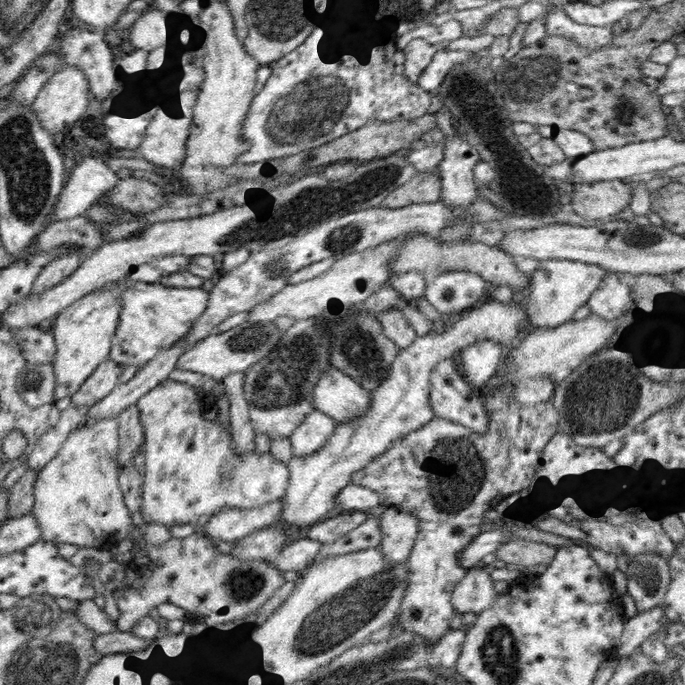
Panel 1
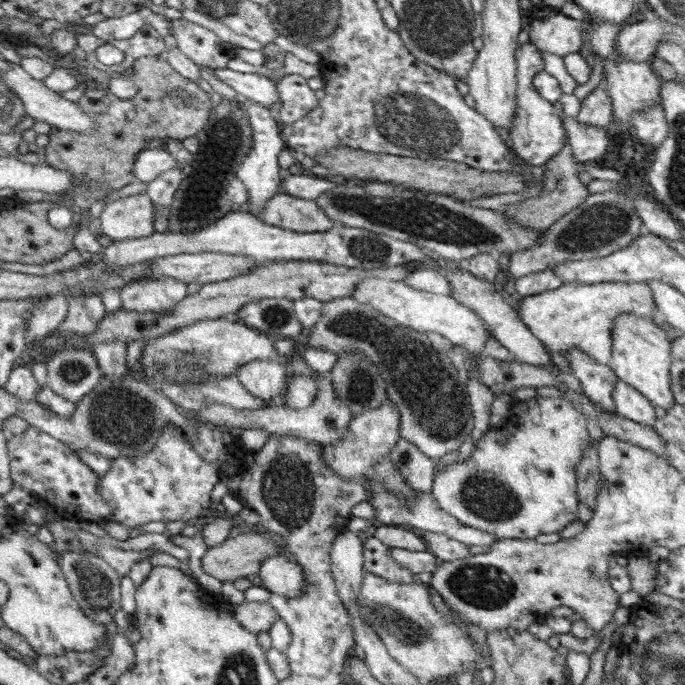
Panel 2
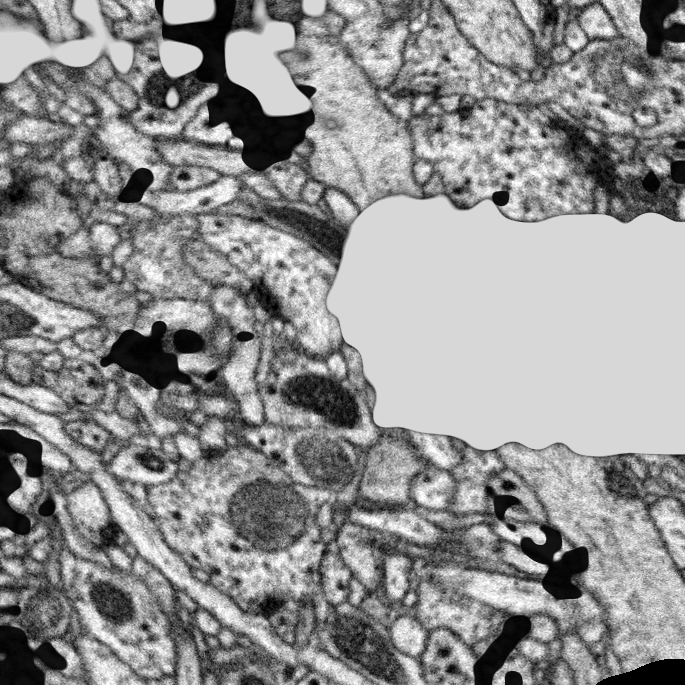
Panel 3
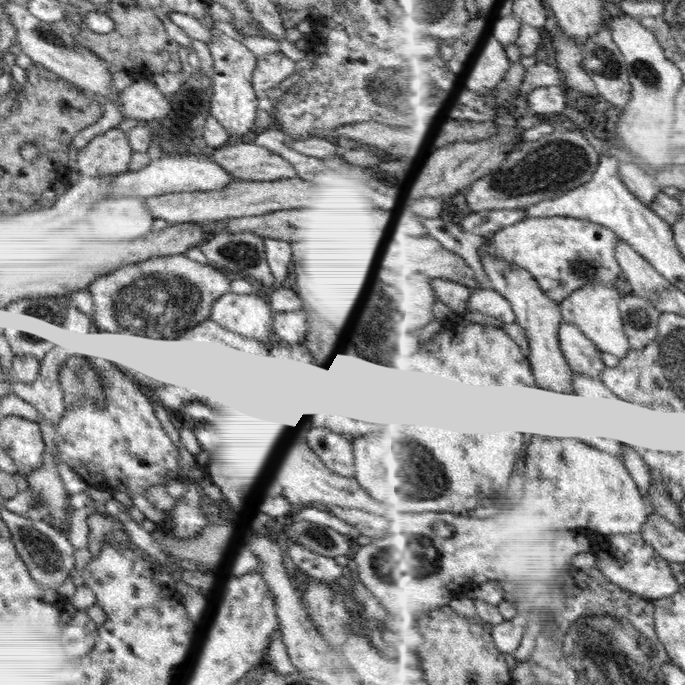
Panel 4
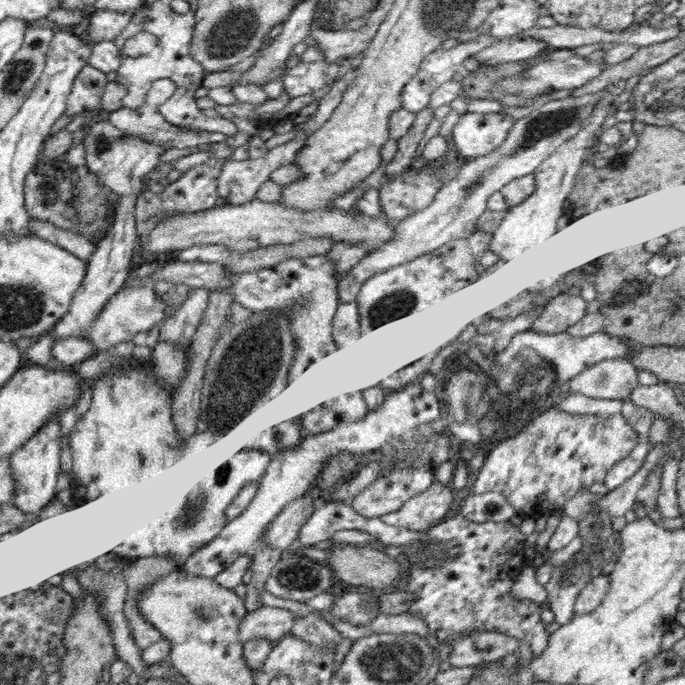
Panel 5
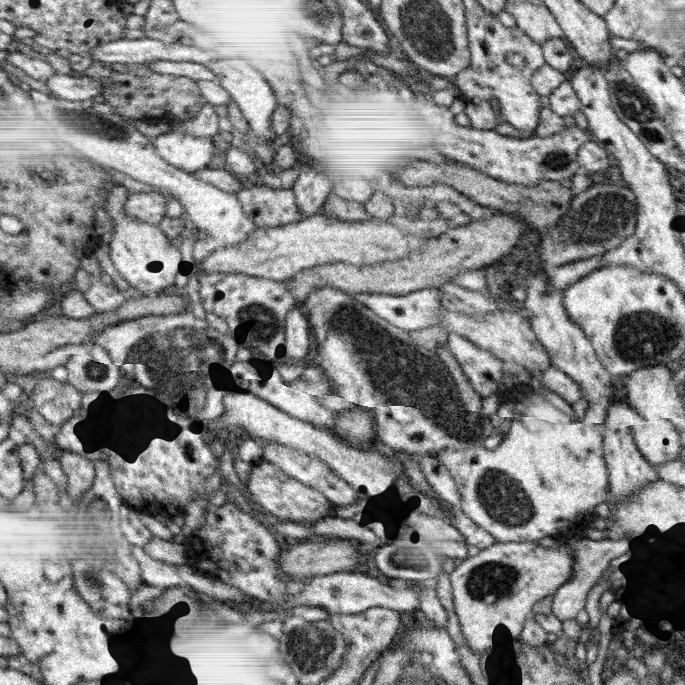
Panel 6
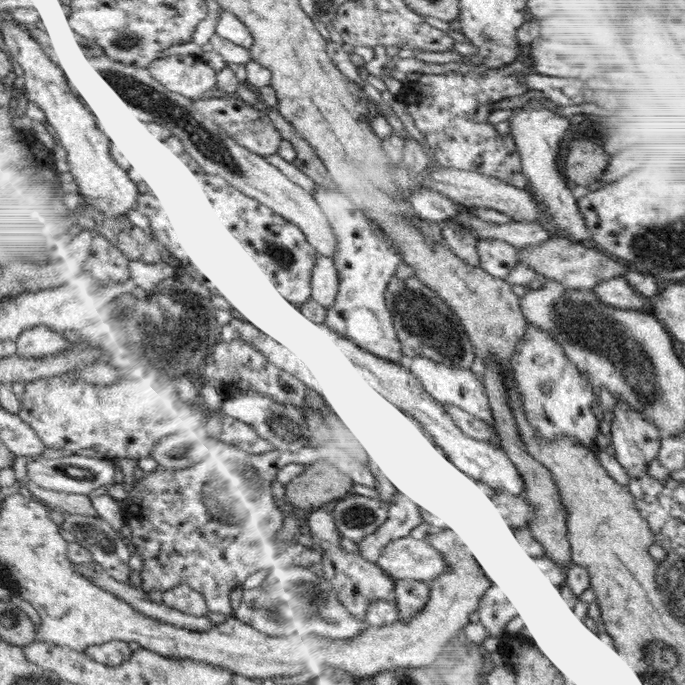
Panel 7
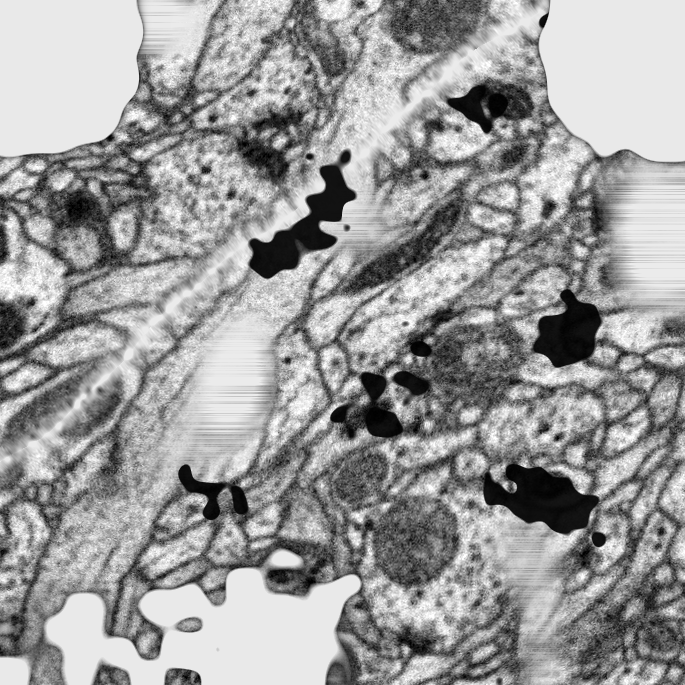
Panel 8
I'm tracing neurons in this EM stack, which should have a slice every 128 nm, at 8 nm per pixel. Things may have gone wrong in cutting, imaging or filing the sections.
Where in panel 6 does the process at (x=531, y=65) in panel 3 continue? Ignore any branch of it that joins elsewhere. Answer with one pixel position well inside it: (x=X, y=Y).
(x=425, y=14)

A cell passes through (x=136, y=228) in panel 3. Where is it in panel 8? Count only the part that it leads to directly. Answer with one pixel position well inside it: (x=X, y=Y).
(x=543, y=288)

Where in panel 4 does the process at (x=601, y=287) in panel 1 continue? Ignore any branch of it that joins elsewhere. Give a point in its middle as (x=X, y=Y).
(x=47, y=498)

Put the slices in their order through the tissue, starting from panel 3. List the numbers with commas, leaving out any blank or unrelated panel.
3, 8, 7, 5, 6, 4, 2, 1

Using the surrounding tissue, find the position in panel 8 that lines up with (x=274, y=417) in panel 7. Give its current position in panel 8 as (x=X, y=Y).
(x=368, y=463)

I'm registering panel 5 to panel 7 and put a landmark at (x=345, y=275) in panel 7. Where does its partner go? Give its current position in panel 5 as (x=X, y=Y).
(x=316, y=329)

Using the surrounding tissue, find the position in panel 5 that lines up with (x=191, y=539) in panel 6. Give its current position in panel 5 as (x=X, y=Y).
(x=509, y=547)

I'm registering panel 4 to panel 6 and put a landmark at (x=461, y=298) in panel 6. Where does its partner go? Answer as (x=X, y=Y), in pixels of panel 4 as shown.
(x=413, y=229)

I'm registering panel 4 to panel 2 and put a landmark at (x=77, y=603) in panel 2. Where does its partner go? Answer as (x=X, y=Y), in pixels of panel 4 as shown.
(x=25, y=577)

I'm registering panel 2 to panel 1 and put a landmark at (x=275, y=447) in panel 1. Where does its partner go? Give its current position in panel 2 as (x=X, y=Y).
(x=442, y=474)

